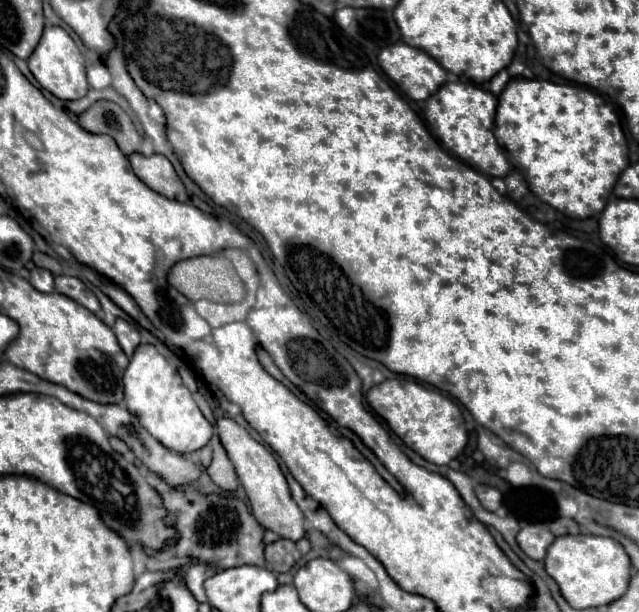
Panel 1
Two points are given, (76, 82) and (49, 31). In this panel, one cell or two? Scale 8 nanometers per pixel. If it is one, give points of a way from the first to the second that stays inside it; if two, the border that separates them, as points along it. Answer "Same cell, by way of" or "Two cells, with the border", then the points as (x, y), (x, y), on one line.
Same cell, by way of (75, 79)

